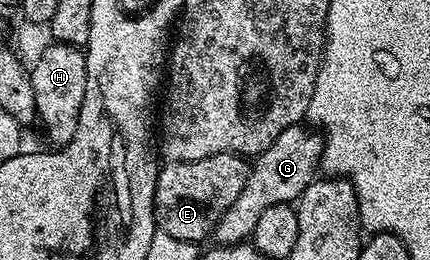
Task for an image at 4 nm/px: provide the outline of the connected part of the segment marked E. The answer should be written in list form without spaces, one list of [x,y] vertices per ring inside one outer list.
[[[215,154],[202,160],[161,165],[154,192],[158,229],[174,236],[174,240],[203,243],[203,238],[215,231],[226,208],[230,208],[230,204],[242,196],[242,188],[246,188],[249,173],[249,159],[238,154]]]

